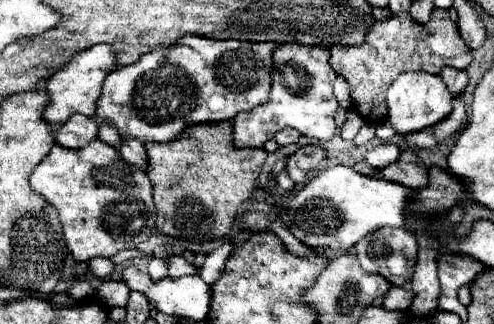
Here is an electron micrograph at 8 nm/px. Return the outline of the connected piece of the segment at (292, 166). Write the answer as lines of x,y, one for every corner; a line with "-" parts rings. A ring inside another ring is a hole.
301,147
287,159
287,173
297,183
303,185
307,179
307,173
317,169
327,157
327,151
323,147

